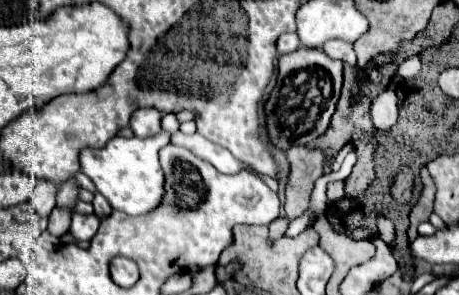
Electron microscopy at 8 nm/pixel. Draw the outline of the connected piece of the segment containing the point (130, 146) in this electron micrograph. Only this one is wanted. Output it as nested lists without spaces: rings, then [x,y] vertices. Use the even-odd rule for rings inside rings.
[[[159,131],[147,139],[113,137],[103,149],[85,149],[81,153],[81,171],[95,183],[113,209],[129,215],[147,215],[161,205],[165,195],[165,175],[157,153],[169,141],[171,133],[167,131]]]

